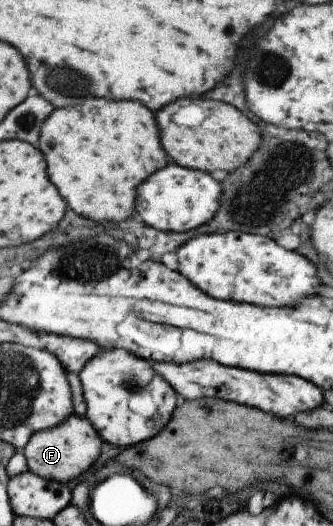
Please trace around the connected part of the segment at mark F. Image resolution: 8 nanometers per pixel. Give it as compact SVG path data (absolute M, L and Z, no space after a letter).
M73 413L63 423L43 431L35 431L25 444L22 451L26 461L27 471L37 475L41 479L56 481L70 485L73 483L73 477L83 473L97 457L102 450L103 440L98 432L87 421L87 418L79 417Z

